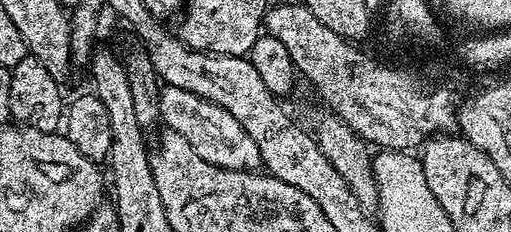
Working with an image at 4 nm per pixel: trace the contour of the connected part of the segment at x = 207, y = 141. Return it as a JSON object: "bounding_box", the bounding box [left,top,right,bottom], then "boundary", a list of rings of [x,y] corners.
{"bounding_box":[159,84,262,172],"boundary":[[[166,84],[161,89],[159,114],[160,123],[168,131],[187,138],[191,150],[195,150],[195,154],[199,154],[203,162],[211,162],[211,166],[219,166],[223,170],[240,172],[256,172],[262,167],[259,148],[254,139],[223,106],[205,101],[190,90],[181,90],[177,86]]]}

